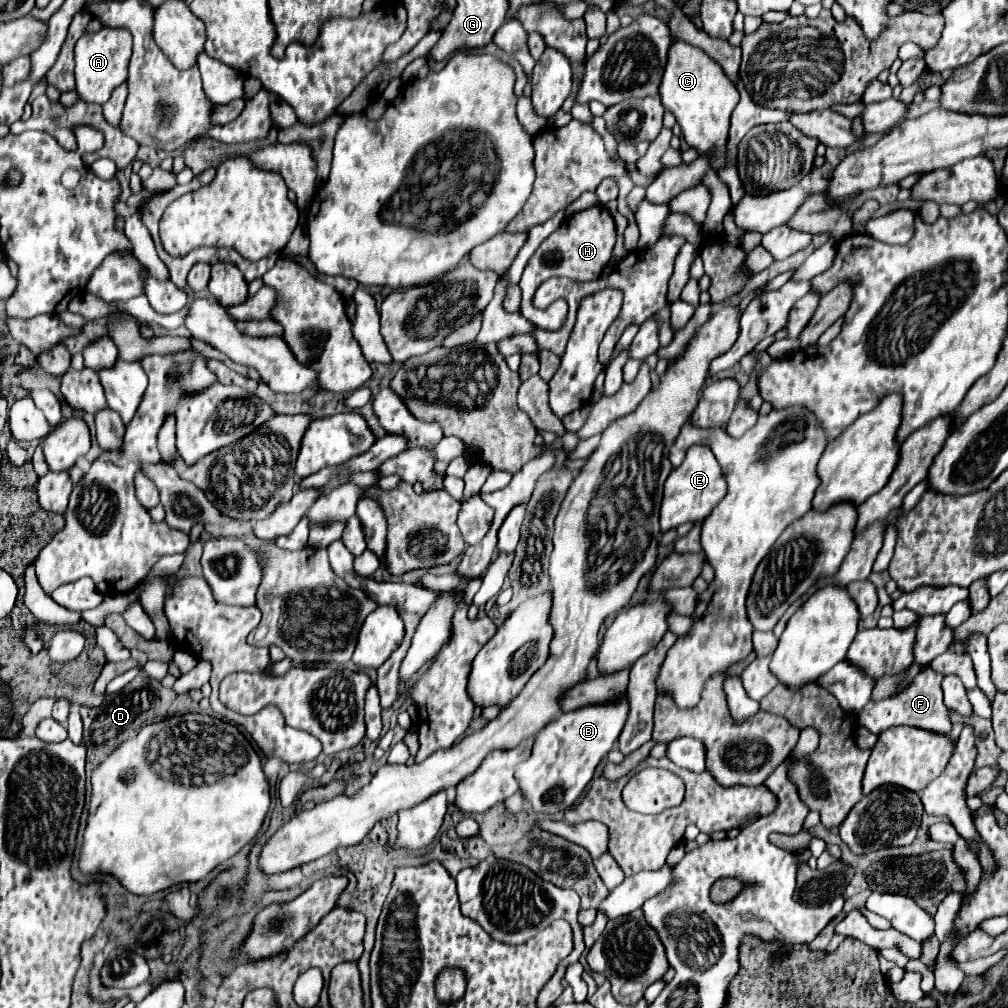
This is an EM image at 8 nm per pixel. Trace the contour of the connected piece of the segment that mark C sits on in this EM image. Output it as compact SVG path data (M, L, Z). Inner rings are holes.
M674 39L668 49L668 61L658 95L662 105L676 117L684 141L698 149L700 155L710 155L714 171L724 167L730 115L740 101L740 93L736 85L726 77L724 69L710 55L704 55L700 47L694 47L682 39Z

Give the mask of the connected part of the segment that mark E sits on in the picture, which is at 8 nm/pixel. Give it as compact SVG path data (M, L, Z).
M692 445L686 453L684 463L670 473L664 483L664 499L660 507L660 529L666 533L668 529L676 529L686 521L702 521L726 495L726 481L722 477L720 465L712 451L702 445Z

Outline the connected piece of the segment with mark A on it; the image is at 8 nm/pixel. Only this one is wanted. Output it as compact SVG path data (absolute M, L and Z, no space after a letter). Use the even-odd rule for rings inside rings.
M102 27L98 33L84 33L76 41L76 91L86 103L106 103L112 91L126 81L132 55L132 35L128 29Z

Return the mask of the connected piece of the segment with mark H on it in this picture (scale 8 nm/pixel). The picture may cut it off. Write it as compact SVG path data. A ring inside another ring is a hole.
M595 205L590 209L584 209L570 219L566 219L550 237L542 241L542 245L536 249L536 253L528 259L528 265L524 267L522 279L520 279L520 289L522 289L522 307L520 313L534 323L536 327L548 329L548 331L558 331L568 317L568 303L566 299L554 301L546 311L534 309L532 307L532 295L536 287L558 275L558 277L568 277L574 281L592 281L598 279L606 263L610 261L610 255L616 242L617 231L614 219L607 207L604 205Z

